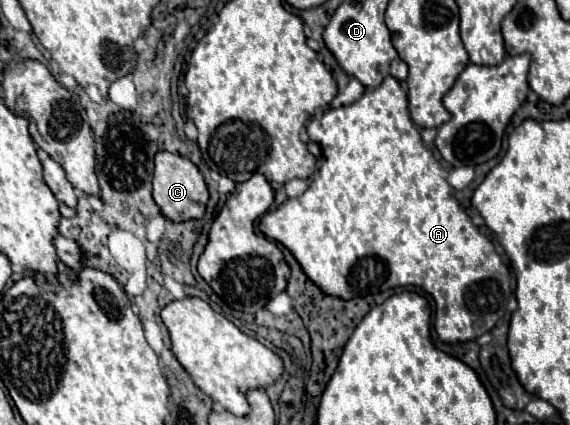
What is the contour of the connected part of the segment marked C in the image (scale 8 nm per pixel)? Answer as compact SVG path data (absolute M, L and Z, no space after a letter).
M160 151L156 155L156 167L154 167L154 201L158 203L162 215L170 221L192 221L192 219L202 219L208 203L208 187L206 181L200 173L200 169L190 161L180 155Z

